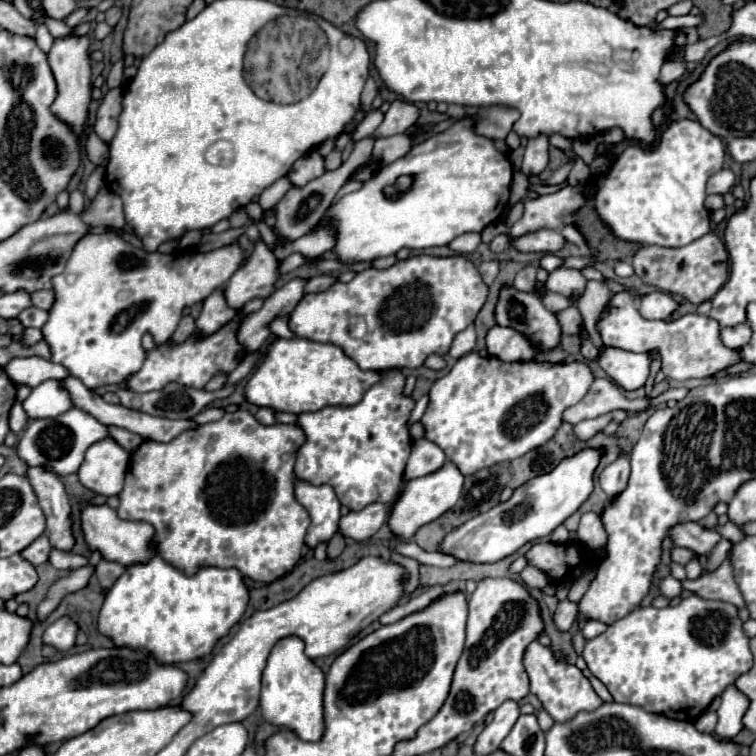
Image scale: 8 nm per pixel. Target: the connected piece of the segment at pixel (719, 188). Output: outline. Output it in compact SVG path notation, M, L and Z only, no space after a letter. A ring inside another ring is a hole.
M722 169L708 179L708 193L720 193L720 195L728 193L728 191L732 191L734 183L736 183L734 173L730 169Z

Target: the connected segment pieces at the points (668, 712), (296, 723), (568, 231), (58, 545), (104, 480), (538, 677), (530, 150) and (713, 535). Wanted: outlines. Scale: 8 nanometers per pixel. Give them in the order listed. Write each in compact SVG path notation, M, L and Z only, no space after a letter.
M696 595L682 599L674 607L640 607L624 619L608 625L596 639L586 641L582 657L588 669L608 687L614 701L638 705L650 713L660 713L680 721L696 721L706 707L740 675L752 667L748 637L742 631L742 621L734 605L724 601L708 601Z
M298 637L280 639L266 663L262 675L260 711L264 719L284 731L292 731L302 741L320 741L324 735L322 715L322 691L324 673L304 655L304 643Z
M568 225L568 227L564 227L564 231L562 231L562 237L564 237L566 241L570 241L570 243L584 245L584 237L582 237L582 233L578 231L578 227L576 227L576 225Z
M30 467L28 479L46 515L46 529L52 547L70 553L76 541L72 535L72 507L64 485L54 473L46 471L44 467Z
M104 439L104 441L98 441L98 443L90 445L90 449L86 451L86 459L84 459L84 463L78 471L80 483L96 495L104 495L104 497L118 495L122 491L122 485L124 485L128 459L130 459L130 455L112 439Z
M538 641L530 643L530 647L526 649L524 665L526 665L528 677L530 677L530 691L540 699L544 711L556 723L566 723L566 721L574 719L574 715L578 711L596 711L604 703L592 689L588 677L584 677L584 673L576 665L556 661L554 653L550 649L542 647Z
M538 135L534 139L528 139L524 161L522 161L522 173L524 175L538 175L548 165L548 137Z
M676 523L668 535L676 547L686 547L698 555L708 555L722 539L716 531L706 531L700 523Z

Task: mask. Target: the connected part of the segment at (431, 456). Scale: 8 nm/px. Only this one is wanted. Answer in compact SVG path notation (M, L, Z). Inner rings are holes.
M428 439L414 441L412 453L410 453L410 459L408 459L408 465L404 471L404 479L410 481L416 477L424 477L424 475L440 469L444 463L446 463L446 455L436 443L428 441Z

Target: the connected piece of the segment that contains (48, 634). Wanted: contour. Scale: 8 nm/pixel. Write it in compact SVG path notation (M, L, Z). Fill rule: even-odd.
M60 617L58 621L46 627L42 641L44 645L50 645L58 651L68 651L70 647L74 647L76 631L78 631L78 625L70 617Z

